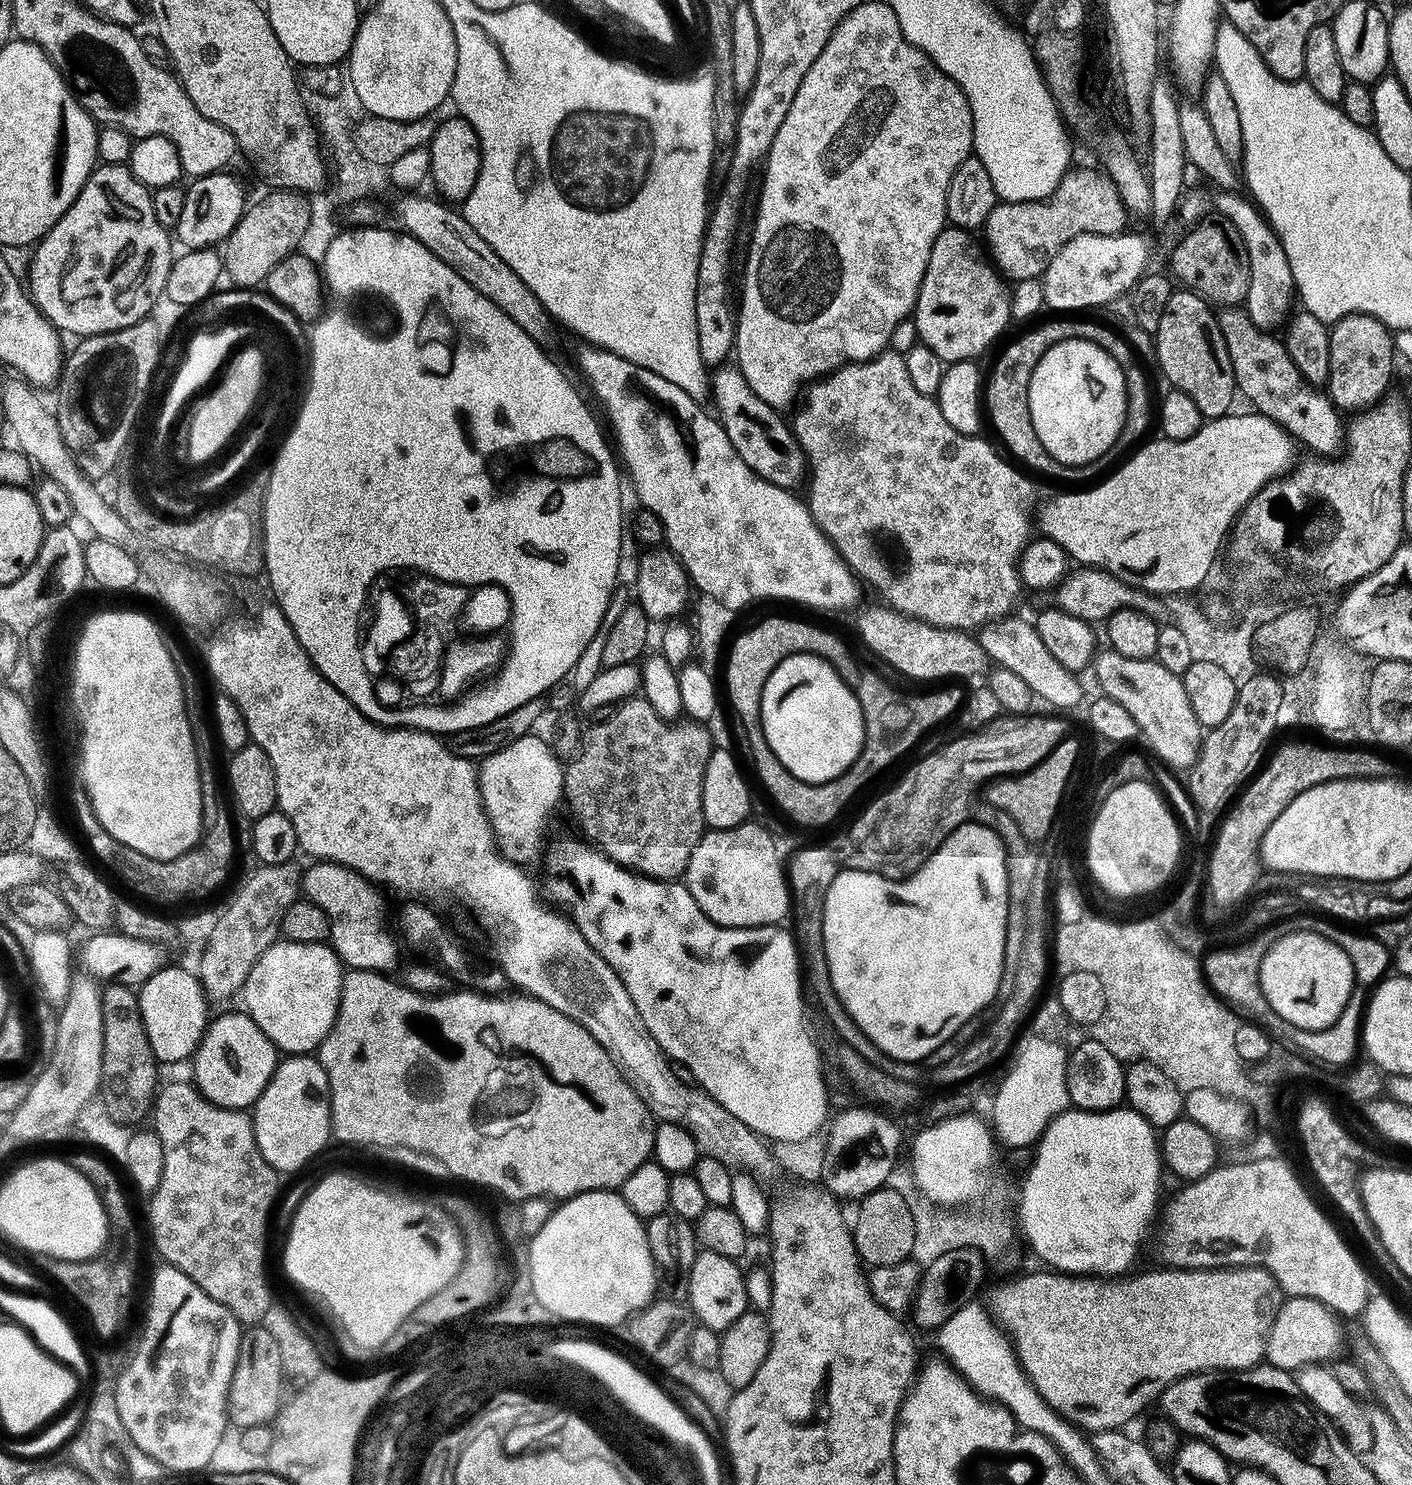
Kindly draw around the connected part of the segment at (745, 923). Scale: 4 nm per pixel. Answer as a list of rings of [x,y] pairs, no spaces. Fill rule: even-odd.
[[[752,823],[705,831],[698,846],[694,846],[694,854],[690,854],[688,869],[682,877],[694,902],[698,902],[702,911],[722,928],[771,928],[784,922],[784,919],[787,921],[790,916],[790,889],[785,865],[782,860],[780,864],[771,834],[762,825]]]

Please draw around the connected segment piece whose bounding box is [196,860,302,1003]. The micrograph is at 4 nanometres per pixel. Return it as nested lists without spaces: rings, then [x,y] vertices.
[[[295,861],[263,864],[241,882],[228,908],[218,915],[215,929],[199,953],[196,973],[205,995],[222,1002],[243,989],[258,958],[277,941],[285,910],[299,899],[302,868]]]

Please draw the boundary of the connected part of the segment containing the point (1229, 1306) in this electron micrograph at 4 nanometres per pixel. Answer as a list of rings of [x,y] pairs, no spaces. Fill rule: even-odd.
[[[1157,1267],[1157,1272],[1140,1272],[1137,1276],[1123,1278],[1097,1278],[1090,1276],[1070,1276],[1055,1270],[1040,1270],[1029,1276],[1020,1276],[1009,1284],[998,1284],[988,1292],[986,1307],[992,1319],[1012,1341],[1016,1357],[1022,1370],[1030,1378],[1034,1390],[1055,1410],[1063,1420],[1075,1425],[1088,1434],[1114,1432],[1123,1429],[1148,1403],[1160,1397],[1175,1380],[1201,1370],[1239,1370],[1255,1368],[1265,1359],[1264,1341],[1278,1314],[1282,1303],[1282,1293],[1278,1282],[1265,1268],[1170,1268]]]

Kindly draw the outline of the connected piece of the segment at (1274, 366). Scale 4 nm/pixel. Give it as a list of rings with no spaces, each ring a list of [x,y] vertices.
[[[1240,306],[1221,311],[1218,319],[1222,338],[1226,338],[1226,350],[1230,350],[1230,366],[1234,366],[1239,395],[1243,399],[1245,396],[1261,416],[1286,429],[1294,440],[1301,445],[1307,444],[1315,455],[1324,458],[1337,455],[1346,434],[1342,420],[1340,424],[1339,409],[1327,393],[1310,385],[1302,376],[1283,339],[1271,331],[1259,329]]]

